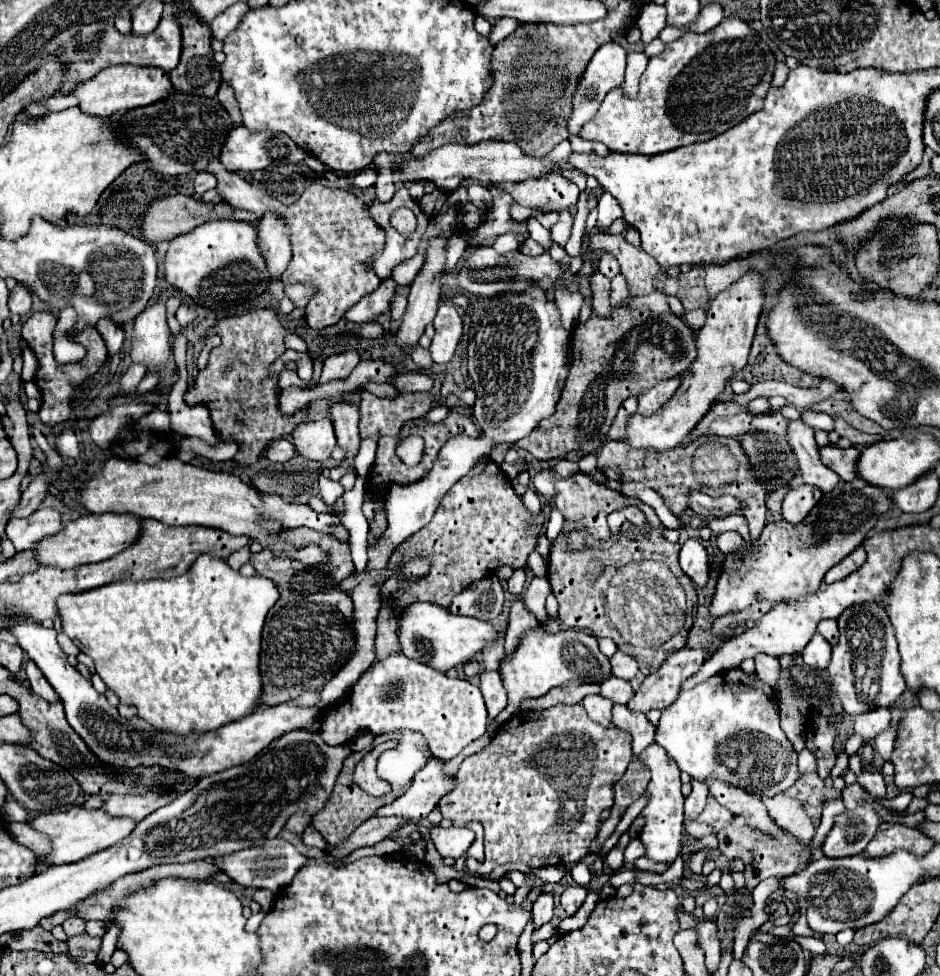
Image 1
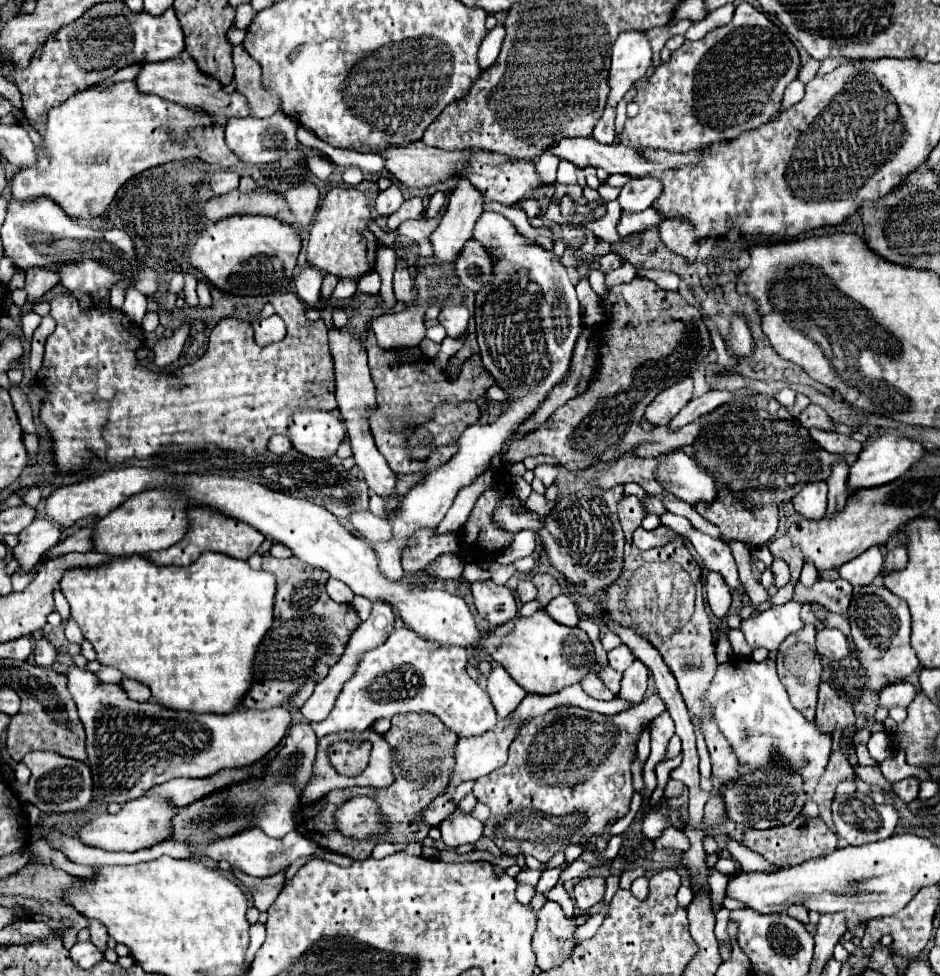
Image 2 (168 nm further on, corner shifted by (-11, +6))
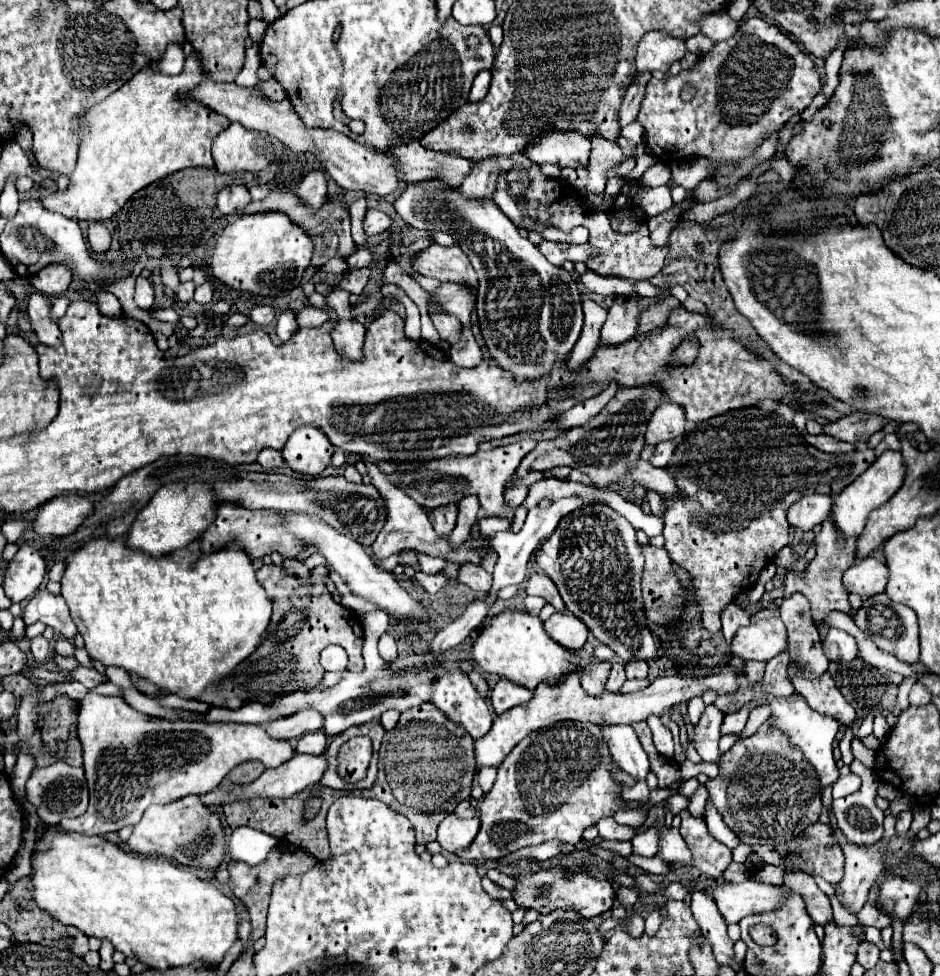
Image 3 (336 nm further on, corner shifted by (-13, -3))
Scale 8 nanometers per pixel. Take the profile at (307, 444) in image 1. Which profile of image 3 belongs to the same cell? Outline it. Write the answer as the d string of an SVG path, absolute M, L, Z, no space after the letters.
M313 423L299 425L281 449L285 463L293 471L311 477L319 475L325 467L329 467L333 451L335 447L329 437Z

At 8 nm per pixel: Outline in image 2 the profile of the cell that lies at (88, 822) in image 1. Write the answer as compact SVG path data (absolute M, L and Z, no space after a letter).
M151 794L151 796L143 796L139 800L131 800L127 802L119 814L103 814L95 820L85 822L77 836L83 844L87 846L95 846L101 850L125 850L125 852L137 852L137 850L145 850L151 848L155 844L161 844L165 840L169 840L169 834L173 834L173 814L175 814L175 806L173 802L169 802L167 798L161 798L159 794Z

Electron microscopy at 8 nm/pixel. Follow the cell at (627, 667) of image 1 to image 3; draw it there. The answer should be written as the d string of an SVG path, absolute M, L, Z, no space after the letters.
M613 663L611 671L609 671L609 679L607 679L607 691L619 691L619 687L625 681L625 665L623 663Z

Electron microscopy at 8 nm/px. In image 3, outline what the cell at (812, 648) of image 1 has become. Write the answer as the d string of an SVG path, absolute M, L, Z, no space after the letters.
M829 629L827 637L823 639L823 653L829 661L847 665L857 655L857 643L849 633L841 629Z

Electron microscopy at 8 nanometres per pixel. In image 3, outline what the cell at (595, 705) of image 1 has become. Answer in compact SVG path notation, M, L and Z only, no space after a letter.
M589 663L587 667L583 667L581 671L581 687L587 695L591 697L601 697L605 693L605 683L607 683L607 675L609 675L611 663Z

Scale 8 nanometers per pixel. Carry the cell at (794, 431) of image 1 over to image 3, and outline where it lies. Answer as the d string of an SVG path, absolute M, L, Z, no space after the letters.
M829 515L823 523L821 523L821 533L815 537L817 543L817 555L815 559L809 563L805 577L797 577L793 573L785 575L785 597L791 593L803 593L809 599L811 605L811 615L815 619L815 623L821 623L825 619L825 615L829 611L843 611L847 615L851 615L851 607L847 601L847 589L841 583L841 575L845 569L849 569L855 563L855 539L843 535L833 517Z

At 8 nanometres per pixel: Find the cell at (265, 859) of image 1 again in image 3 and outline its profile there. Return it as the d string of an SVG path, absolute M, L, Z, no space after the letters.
M237 827L227 841L227 857L241 861L249 867L263 863L271 849L277 845L277 839L251 827Z

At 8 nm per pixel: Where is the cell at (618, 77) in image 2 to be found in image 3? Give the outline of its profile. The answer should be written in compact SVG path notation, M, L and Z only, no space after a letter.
M651 31L637 43L635 75L655 71L667 73L669 65L673 61L679 61L685 55L685 51L685 41L679 41L661 31Z

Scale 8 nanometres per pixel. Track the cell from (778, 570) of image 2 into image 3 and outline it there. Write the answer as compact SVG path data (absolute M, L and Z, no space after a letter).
M799 593L783 597L779 613L789 635L789 663L809 669L819 679L827 671L829 661L821 651L819 631L811 619L807 599Z

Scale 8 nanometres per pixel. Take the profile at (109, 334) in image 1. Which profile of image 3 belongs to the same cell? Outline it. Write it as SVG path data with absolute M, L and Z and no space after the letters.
M139 277L137 279L137 287L135 287L135 303L139 309L151 309L153 305L153 287L147 279Z

